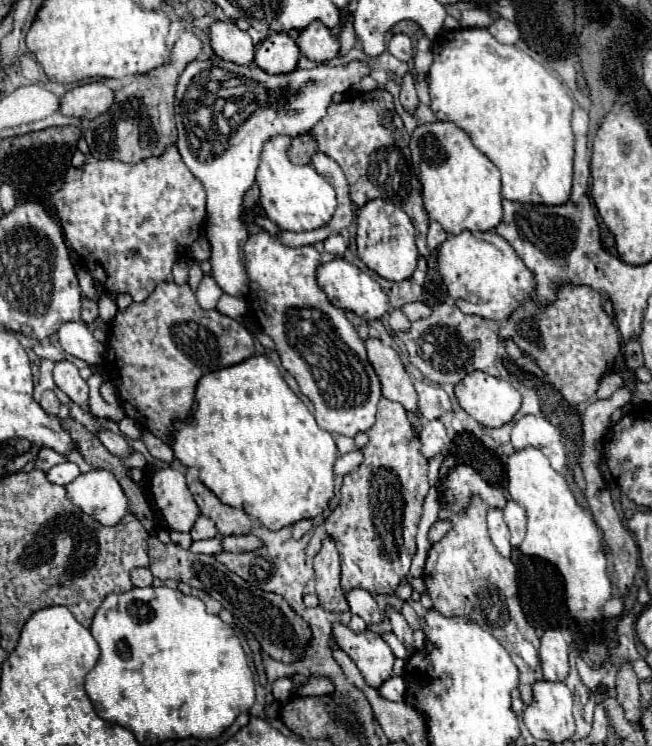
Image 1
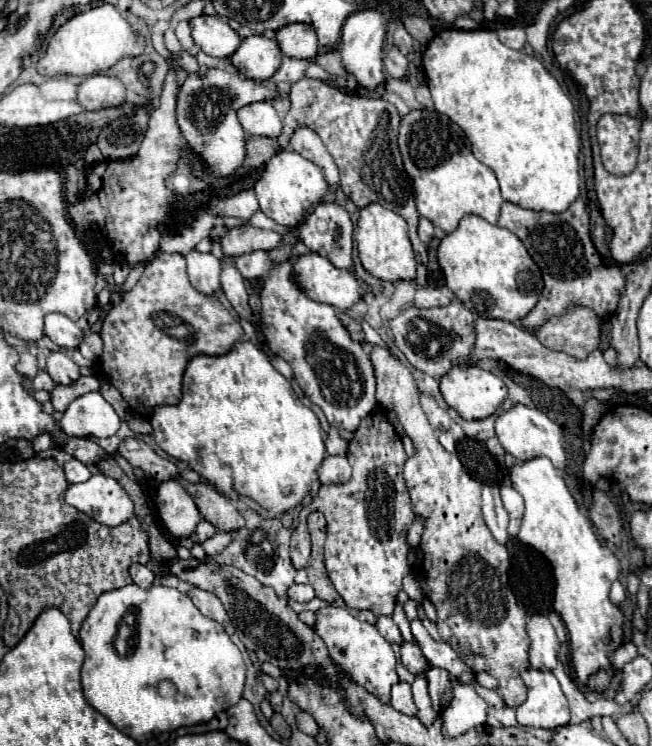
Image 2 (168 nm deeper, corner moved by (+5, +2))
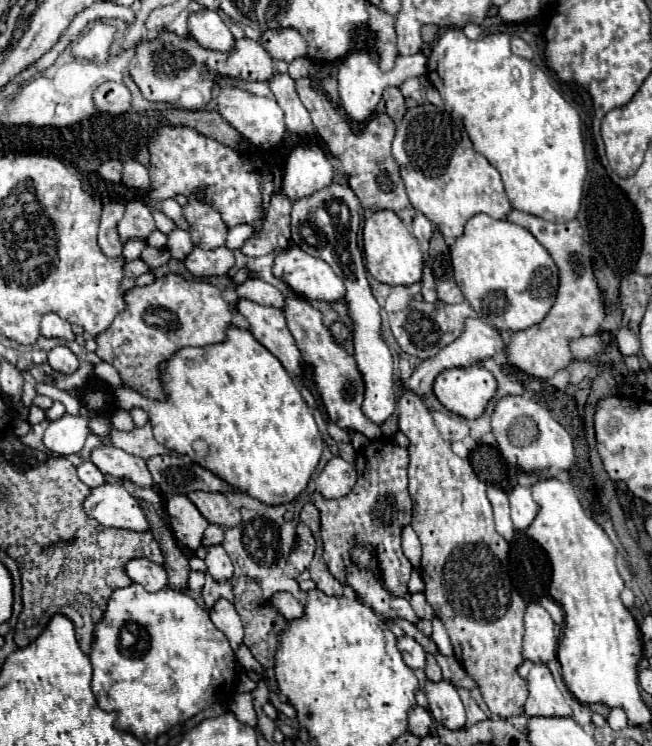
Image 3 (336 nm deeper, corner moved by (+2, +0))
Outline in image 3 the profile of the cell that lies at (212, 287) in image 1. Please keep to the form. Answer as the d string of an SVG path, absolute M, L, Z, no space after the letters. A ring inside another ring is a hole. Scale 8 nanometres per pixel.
M168 198L168 200L164 200L162 202L162 212L168 216L168 218L172 218L174 220L174 224L180 228L180 230L190 230L190 224L186 222L186 216L184 216L184 212L182 212L182 206L176 202L176 200L172 200L172 198Z

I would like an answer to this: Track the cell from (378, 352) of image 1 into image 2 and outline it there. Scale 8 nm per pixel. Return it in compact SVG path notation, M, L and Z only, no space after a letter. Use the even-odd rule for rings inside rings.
M373 346L371 362L377 378L377 400L393 410L413 440L415 454L405 462L405 482L411 494L415 516L423 520L423 536L413 562L413 576L423 594L437 610L437 628L441 638L473 668L487 672L499 682L499 696L511 708L517 708L527 688L519 676L527 664L527 614L519 608L515 594L507 586L509 554L489 532L481 514L481 484L463 468L461 460L447 452L431 428L419 404L419 390L413 374L389 350Z

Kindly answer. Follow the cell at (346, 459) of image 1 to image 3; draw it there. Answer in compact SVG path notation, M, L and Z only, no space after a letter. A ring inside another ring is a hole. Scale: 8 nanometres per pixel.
M334 456L316 478L316 490L324 498L342 498L356 484L356 470L352 464Z

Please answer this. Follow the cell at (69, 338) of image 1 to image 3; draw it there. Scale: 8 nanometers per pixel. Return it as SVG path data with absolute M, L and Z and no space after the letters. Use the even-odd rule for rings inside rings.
M44 314L40 332L46 338L60 338L60 340L76 340L70 322L62 320L58 314Z

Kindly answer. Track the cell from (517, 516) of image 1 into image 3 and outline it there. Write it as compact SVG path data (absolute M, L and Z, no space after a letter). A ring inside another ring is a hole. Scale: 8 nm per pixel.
M516 486L516 488L512 488L512 492L508 496L510 496L510 506L512 506L514 528L516 530L526 530L532 524L536 512L538 512L538 506L532 500L530 490L522 488L522 486Z

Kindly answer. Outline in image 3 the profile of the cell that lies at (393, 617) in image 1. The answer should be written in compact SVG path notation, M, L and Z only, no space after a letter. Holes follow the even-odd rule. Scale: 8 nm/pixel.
M426 680L424 692L428 698L428 710L436 722L444 724L450 730L458 730L464 726L466 722L464 706L458 696L458 690L450 682Z

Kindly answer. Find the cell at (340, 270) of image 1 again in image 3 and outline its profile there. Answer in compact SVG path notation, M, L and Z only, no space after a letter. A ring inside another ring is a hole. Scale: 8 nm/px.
M290 246L274 260L274 276L282 278L290 290L308 300L324 300L324 302L340 302L346 294L346 286L340 276L320 258L314 258L300 250L298 246Z

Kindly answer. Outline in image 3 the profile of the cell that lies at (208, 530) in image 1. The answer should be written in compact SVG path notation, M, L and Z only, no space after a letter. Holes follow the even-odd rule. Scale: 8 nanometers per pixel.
M208 524L208 528L204 530L204 538L202 538L202 546L214 546L214 544L222 544L224 538L224 528L216 526L216 524Z

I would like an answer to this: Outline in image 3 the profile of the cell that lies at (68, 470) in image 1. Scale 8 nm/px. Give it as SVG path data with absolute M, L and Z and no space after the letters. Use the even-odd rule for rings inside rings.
M82 462L76 470L78 470L78 478L90 488L96 488L104 482L104 474L92 462Z

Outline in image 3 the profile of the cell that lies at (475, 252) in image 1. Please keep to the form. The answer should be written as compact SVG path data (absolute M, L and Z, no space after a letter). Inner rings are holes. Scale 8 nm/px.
M476 214L466 222L464 234L456 238L450 246L450 260L454 268L454 280L462 290L464 298L470 302L472 310L488 322L490 326L506 332L526 330L548 314L554 304L556 290L558 290L558 268L552 262L550 254L536 242L536 238L522 226L516 226L508 220L494 220L486 214Z

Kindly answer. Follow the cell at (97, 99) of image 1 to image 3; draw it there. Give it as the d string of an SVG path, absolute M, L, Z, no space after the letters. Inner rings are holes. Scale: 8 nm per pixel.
M104 82L94 90L94 106L100 112L124 114L130 110L130 90L124 82Z

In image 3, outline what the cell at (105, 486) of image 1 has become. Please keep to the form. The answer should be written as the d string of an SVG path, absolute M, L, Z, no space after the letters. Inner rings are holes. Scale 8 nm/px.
M106 482L98 488L92 488L88 498L82 502L82 508L102 526L126 528L136 532L148 530L148 522L142 508L120 482Z

